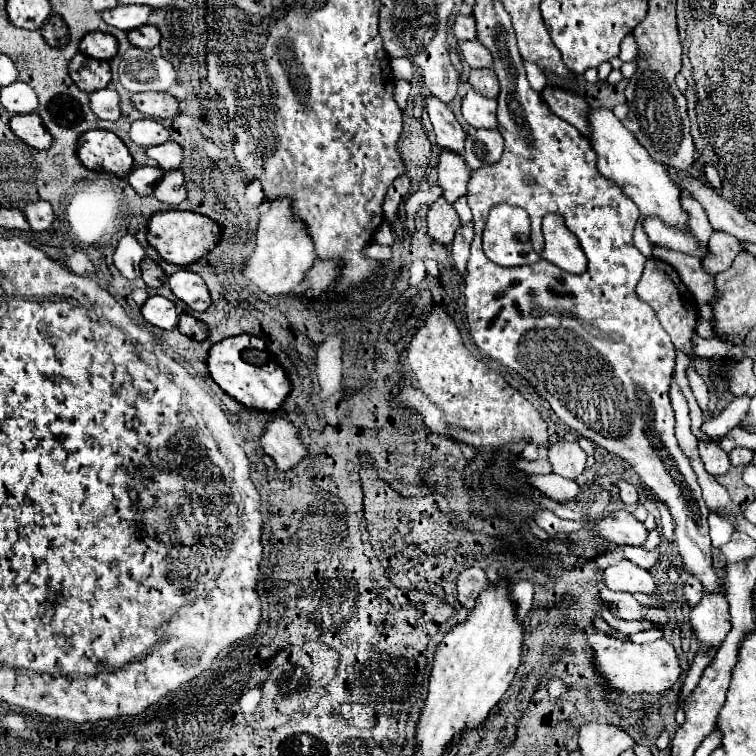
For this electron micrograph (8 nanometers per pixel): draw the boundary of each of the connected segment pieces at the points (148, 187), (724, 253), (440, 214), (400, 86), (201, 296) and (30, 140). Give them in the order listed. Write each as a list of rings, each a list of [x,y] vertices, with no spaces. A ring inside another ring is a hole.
[[[138,167],[126,177],[126,181],[134,187],[138,195],[152,195],[152,187],[156,187],[160,175],[164,173],[158,167]]]
[[[714,231],[712,239],[708,243],[708,249],[710,249],[710,253],[708,253],[708,257],[702,259],[702,267],[706,273],[718,275],[732,265],[734,257],[740,253],[740,243],[732,235]]]
[[[442,197],[434,205],[430,205],[430,209],[428,209],[428,235],[434,241],[438,241],[442,245],[450,245],[458,225],[460,225],[460,219],[458,219],[456,209],[450,203],[446,203]]]
[[[396,81],[396,87],[394,87],[394,101],[398,103],[400,109],[406,107],[408,93],[410,93],[410,83],[408,83],[408,81]]]
[[[182,269],[170,275],[170,291],[176,295],[176,299],[194,311],[206,311],[210,307],[210,293],[206,289],[206,283],[192,271]]]
[[[26,113],[26,115],[14,115],[10,119],[10,131],[20,137],[28,147],[32,149],[48,149],[52,143],[52,135],[44,131],[44,125],[40,123],[40,117],[36,113]]]

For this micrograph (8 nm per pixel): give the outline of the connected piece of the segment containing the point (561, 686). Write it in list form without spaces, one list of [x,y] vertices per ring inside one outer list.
[[[552,677],[546,687],[548,687],[550,697],[560,697],[560,695],[564,695],[568,691],[568,685],[562,679],[558,679],[558,677]]]

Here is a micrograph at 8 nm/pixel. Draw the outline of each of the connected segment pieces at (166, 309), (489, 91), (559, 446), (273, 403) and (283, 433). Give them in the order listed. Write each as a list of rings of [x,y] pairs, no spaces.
[[[158,295],[148,297],[146,303],[140,307],[140,311],[142,311],[142,317],[154,327],[160,327],[160,329],[176,327],[178,313],[176,313],[174,301],[166,299],[166,297],[158,297]]]
[[[472,69],[468,83],[474,91],[490,99],[496,99],[496,91],[500,89],[500,85],[496,83],[496,75],[492,75],[492,69]]]
[[[576,441],[554,443],[548,449],[548,461],[552,463],[554,473],[558,473],[566,479],[576,479],[584,471],[586,453],[580,449],[580,445]]]
[[[236,335],[236,337],[228,337],[228,339],[214,343],[208,351],[208,361],[206,361],[208,373],[224,393],[228,393],[232,399],[236,399],[244,407],[272,413],[284,403],[286,395],[290,393],[290,389],[292,389],[290,381],[286,379],[286,373],[282,371],[282,367],[272,357],[264,365],[246,363],[242,359],[242,351],[246,351],[246,349],[264,351],[266,343],[264,343],[264,339],[254,337],[254,335]]]
[[[272,417],[266,421],[260,447],[274,459],[280,471],[288,471],[308,455],[308,449],[298,439],[298,429],[282,417]]]

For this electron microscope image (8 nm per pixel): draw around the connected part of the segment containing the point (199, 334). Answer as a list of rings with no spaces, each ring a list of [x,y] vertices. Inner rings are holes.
[[[182,313],[180,319],[178,319],[178,331],[196,339],[196,341],[204,341],[208,337],[206,325],[200,323],[198,319],[194,319],[192,315],[186,315],[186,313]]]

